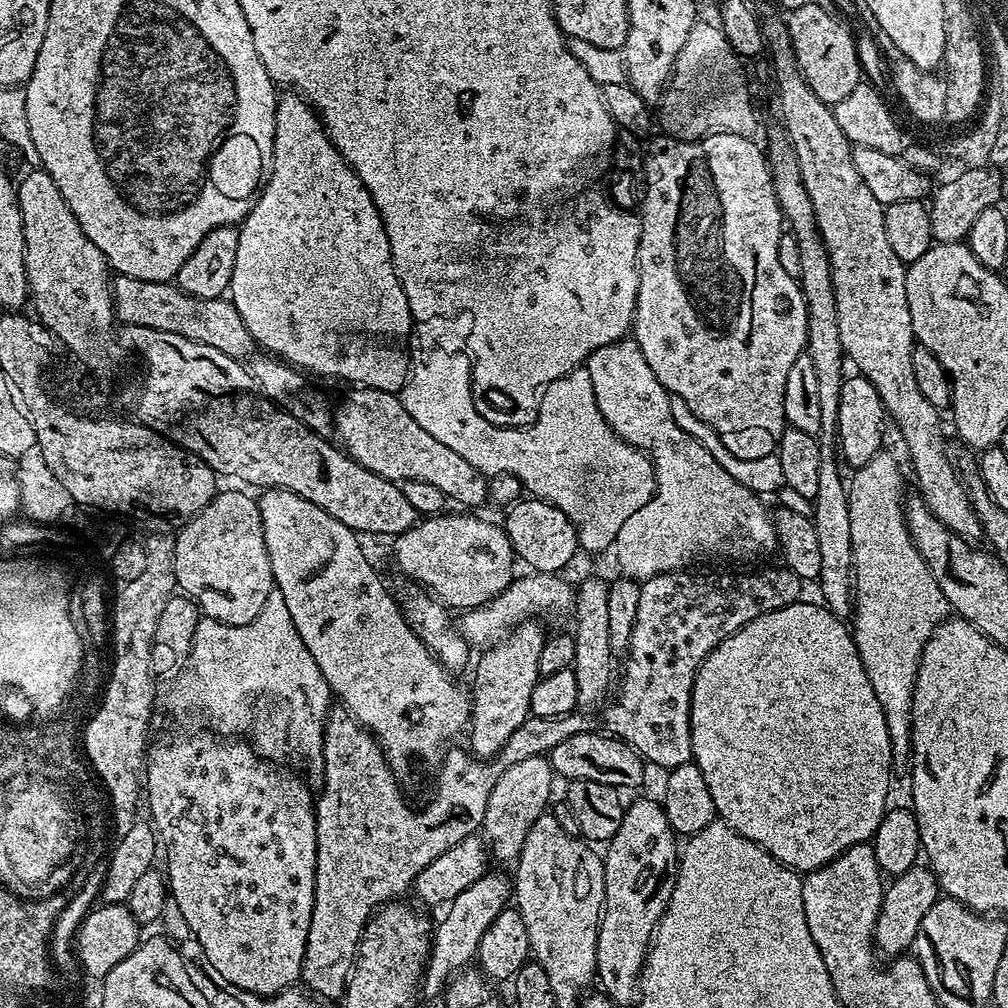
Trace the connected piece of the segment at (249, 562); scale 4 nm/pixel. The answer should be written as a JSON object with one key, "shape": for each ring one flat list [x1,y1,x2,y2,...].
{"shape":[[217,491,213,500,185,524,188,525,180,533,175,533,176,545,172,551,172,569,176,575,177,589,189,600,193,600,209,620,230,626,246,626,254,622,262,606,266,606,266,598,270,598,274,590,270,554,266,550,257,497,247,496,244,492]]}

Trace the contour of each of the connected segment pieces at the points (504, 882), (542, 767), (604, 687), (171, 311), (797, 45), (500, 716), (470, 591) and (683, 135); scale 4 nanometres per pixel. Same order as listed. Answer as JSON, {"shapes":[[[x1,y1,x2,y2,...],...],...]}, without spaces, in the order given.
{"shapes":[[[485,871,474,886,466,886,462,894,458,894,447,905,448,913,441,918,440,924,435,925,432,933,432,950,428,953,428,964,424,968,424,978,422,981,422,992,426,997,439,997,447,988,449,980,457,972,465,969,468,963,476,960,476,951,480,945,482,934,498,918,498,914,509,903,510,897,514,892,514,884,511,879,508,880,500,872]],[[543,755,526,758,523,762,504,769,498,782,494,782,494,790,490,790,490,802,486,802,482,836,490,845,491,855,495,859,497,856,500,860,512,862,519,857,526,842,526,834,530,834,530,826,534,826,534,822,545,815,553,799,552,780,554,781,552,763,548,761,547,755]],[[584,580,576,588,576,632,574,631,574,662,571,669,576,674,578,682,577,709,599,709,605,703,604,695,612,684,612,663,614,657,610,650,610,633,608,631,606,598,608,584,600,580]],[[122,275,112,280,112,299,115,319,121,325,150,326,150,330,182,334,182,338,214,346,214,350,222,350,222,354,241,362,247,361,254,349,250,330,246,330,246,322,242,322,242,314,238,314,231,299,207,300,186,294,172,282,146,282,142,278]],[[805,2,798,10,787,13,788,29,798,58,798,66,810,82,810,90,829,106,834,106,862,82,860,60,856,57,856,44,844,24,839,24,820,4]],[[529,622,513,628,493,648,483,649,484,657,476,664,476,681,472,688,470,684,472,719,467,747,478,760,499,757,514,730,528,720,532,711,530,694,534,694,534,686,540,681,540,659,546,639,546,631,540,624,543,623]],[[480,514,421,519,410,530,391,541,396,564,412,580,425,584,427,591,449,609,467,610,490,603,512,584,514,553,510,538,499,523,491,524]],[[698,22,690,30,690,38,686,38,686,46,682,46,672,78,664,90,658,108,659,123,661,120,663,131,677,140,700,140,719,132,753,139,757,135,756,112,752,109,741,57,724,37,723,28,712,24]]]}

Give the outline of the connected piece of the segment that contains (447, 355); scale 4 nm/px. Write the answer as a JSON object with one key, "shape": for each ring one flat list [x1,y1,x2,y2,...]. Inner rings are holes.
{"shape":[[435,316,429,320,419,321,412,329,410,337,410,375,408,381,404,383,403,388,398,393,400,400,410,414,410,418,414,418,414,422,418,422,418,426,422,426,422,430,426,430,426,434,431,434,434,438,438,438,438,442,444,443,445,446,450,446,450,450,455,450,461,458,466,458,466,462,470,462,470,466,474,466,474,470,478,470,489,478,500,474,514,475,523,484,525,493,554,505,558,510,562,510,562,513,566,514,569,521,575,526,577,542,584,552,585,550,588,552,604,552,607,548,609,551,616,543,617,534,622,530,622,522,626,522,626,518,630,518,630,514,634,514,634,510,642,510,642,506,646,506,646,502,650,502,650,498,656,493,656,471,652,465,651,455,639,448,630,446,625,440,618,438,618,434,614,434,614,430,606,422,606,418,602,418,602,410,598,410,598,402,594,402,594,386,590,383,590,374,587,367,584,366,566,373,565,376,558,378,554,383,543,389,542,395,538,400,536,418,527,426,491,424,486,418,482,418,482,414,478,414,472,382,470,356,465,349,463,352,462,349,455,348,452,345,452,324,448,320,451,319,444,316]]}

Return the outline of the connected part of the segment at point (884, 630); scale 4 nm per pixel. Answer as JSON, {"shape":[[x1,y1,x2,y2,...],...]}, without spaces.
{"shape":[[882,450,851,475,847,490,856,589,856,606,850,620,852,640,862,658,866,678,874,686,878,706,882,706,886,730,890,730,892,779,897,785,908,786,912,783,914,682,922,650,932,631,949,619,950,609,908,532,904,517,906,491,899,462,888,450]]}

